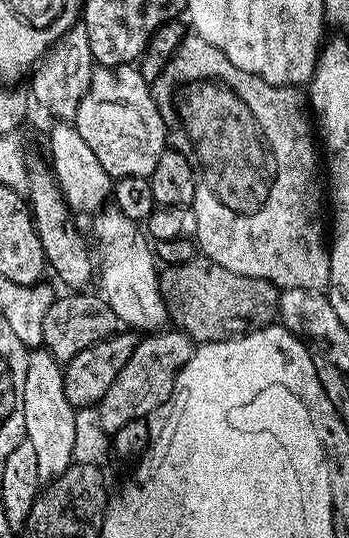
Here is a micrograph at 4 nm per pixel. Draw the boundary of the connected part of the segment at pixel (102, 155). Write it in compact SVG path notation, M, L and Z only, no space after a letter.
M132 65L93 68L92 82L78 107L74 126L79 135L85 139L87 146L94 151L95 158L102 163L102 167L113 179L126 175L142 175L151 178L154 167L166 148L162 115L158 111L156 99L152 95L152 86L149 81L142 79L139 68Z

